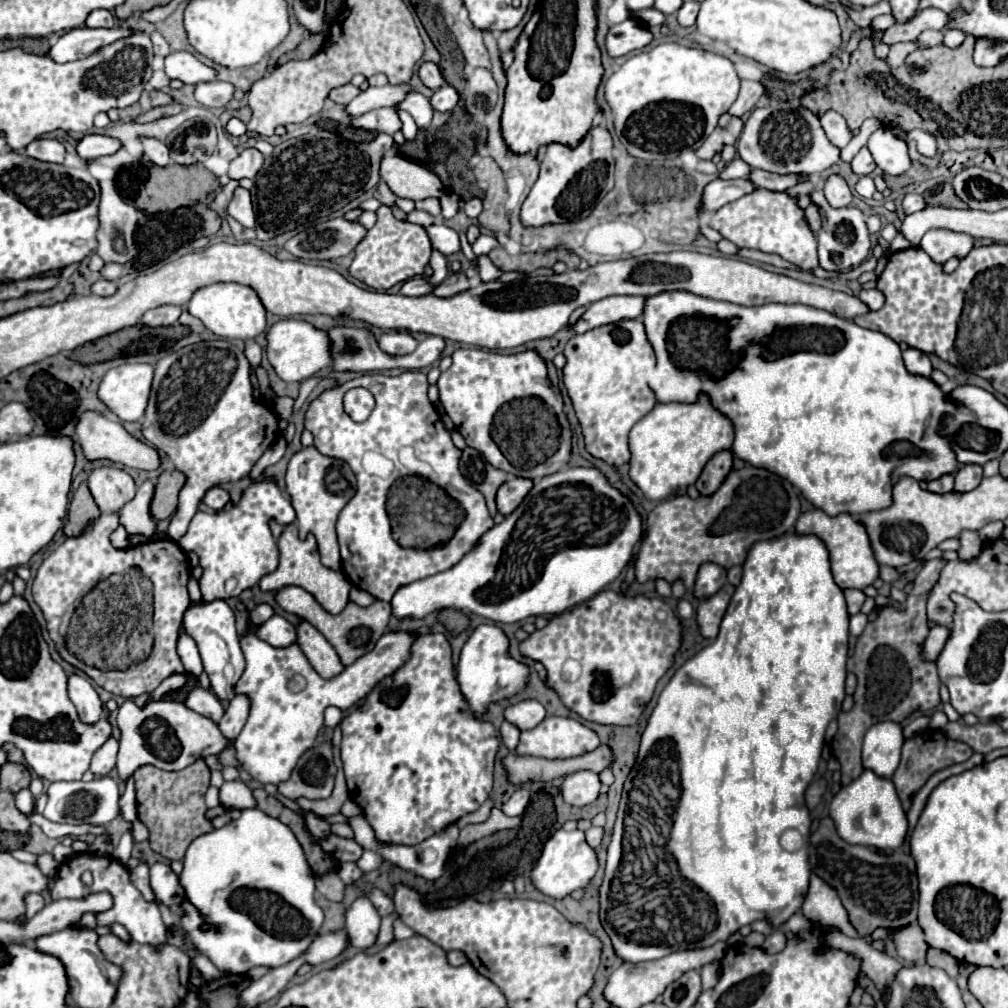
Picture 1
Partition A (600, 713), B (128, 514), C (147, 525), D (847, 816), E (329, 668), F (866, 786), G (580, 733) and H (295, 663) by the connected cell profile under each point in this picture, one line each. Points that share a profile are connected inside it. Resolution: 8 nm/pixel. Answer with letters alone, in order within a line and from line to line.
A
B C
D F
E
G
H

